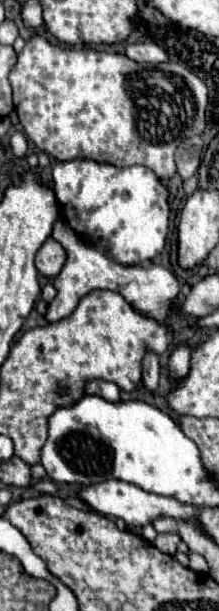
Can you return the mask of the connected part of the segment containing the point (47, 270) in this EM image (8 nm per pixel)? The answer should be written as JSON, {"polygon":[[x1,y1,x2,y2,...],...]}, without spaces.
{"polygon":[[48,238,36,254,36,268,42,276,48,278,54,278,62,270,64,262,66,262,66,250,54,238]]}

